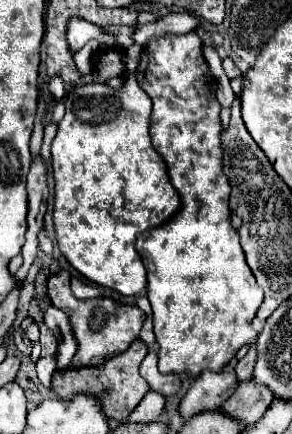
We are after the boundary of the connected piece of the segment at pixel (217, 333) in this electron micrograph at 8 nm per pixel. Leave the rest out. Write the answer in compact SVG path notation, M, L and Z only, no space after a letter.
M194 31L186 35L166 35L152 39L142 49L136 79L140 89L146 91L154 103L150 119L152 145L164 157L170 181L182 197L182 207L172 219L160 227L140 233L136 239L136 249L148 271L146 291L154 311L158 369L164 375L190 373L192 377L198 377L202 371L218 373L228 365L242 345L256 341L256 331L250 323L264 299L264 291L258 287L250 267L246 265L238 231L230 225L230 185L222 173L222 125L218 117L222 107L216 99L216 79L208 69L208 63L202 55L202 41Z

